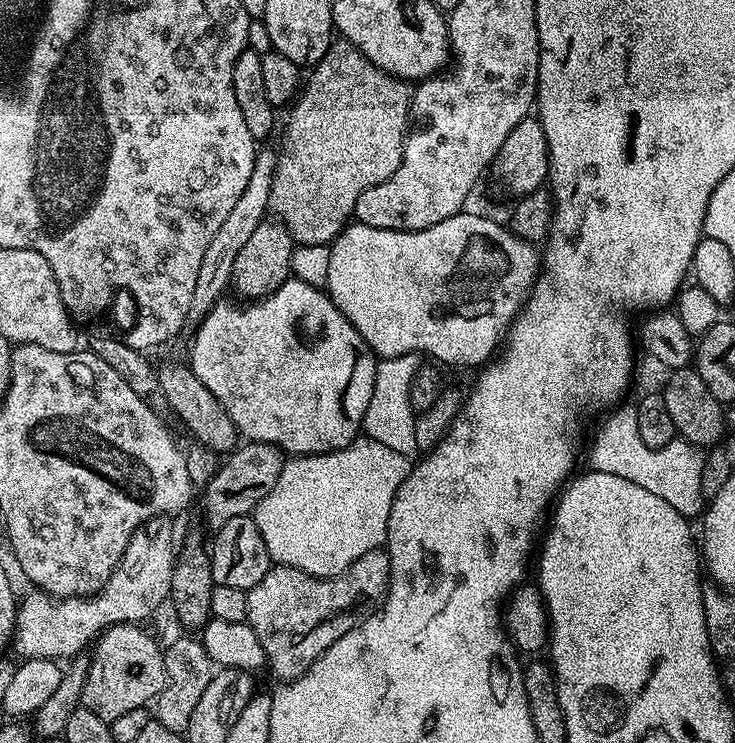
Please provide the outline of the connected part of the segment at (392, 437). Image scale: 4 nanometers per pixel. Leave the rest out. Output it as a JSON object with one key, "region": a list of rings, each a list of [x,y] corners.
{"region":[[[415,355],[393,356],[384,358],[377,363],[376,381],[373,394],[362,425],[363,435],[369,436],[374,442],[382,442],[382,446],[390,446],[390,450],[398,450],[398,454],[406,457],[413,455],[416,448],[416,420],[410,406],[410,382],[414,378],[418,361]]]}

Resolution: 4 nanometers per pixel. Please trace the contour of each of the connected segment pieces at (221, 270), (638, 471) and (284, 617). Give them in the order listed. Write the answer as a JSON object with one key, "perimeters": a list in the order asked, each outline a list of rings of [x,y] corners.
{"perimeters":[[[[255,158],[254,170],[251,171],[246,189],[234,207],[226,214],[225,221],[218,226],[218,231],[210,238],[206,246],[205,255],[202,257],[201,267],[198,269],[198,279],[194,284],[194,295],[190,300],[188,317],[191,321],[198,322],[217,303],[227,288],[231,285],[234,261],[238,253],[243,249],[243,244],[254,234],[261,222],[266,218],[269,211],[269,196],[273,186],[273,174],[275,171],[268,168],[268,164],[260,164],[259,158]]],[[[621,403],[609,412],[612,413],[605,418],[604,425],[597,430],[592,440],[592,453],[588,456],[592,463],[589,464],[591,471],[618,474],[618,478],[635,482],[650,490],[650,494],[658,494],[658,498],[670,502],[678,514],[689,518],[699,517],[706,508],[706,497],[702,494],[705,453],[695,444],[687,444],[679,438],[661,448],[646,446],[646,442],[642,442],[642,434],[638,434],[638,414],[631,403]]],[[[384,548],[362,554],[358,562],[337,576],[311,576],[285,564],[269,568],[266,578],[247,591],[246,623],[257,635],[265,651],[267,667],[272,667],[277,681],[298,679],[342,634],[373,611],[388,590],[389,574],[390,558]]]]}

